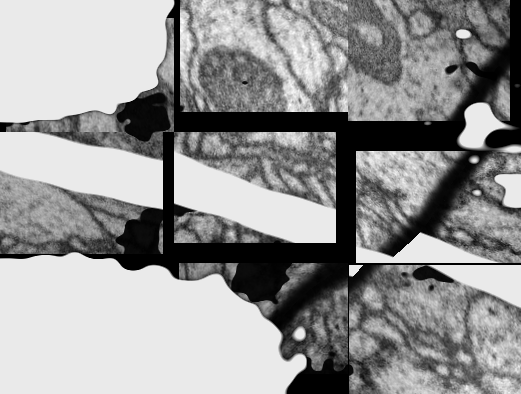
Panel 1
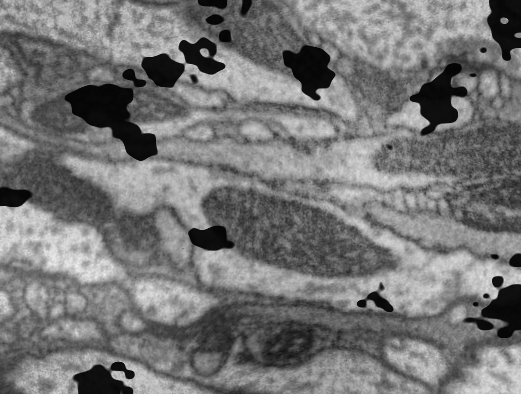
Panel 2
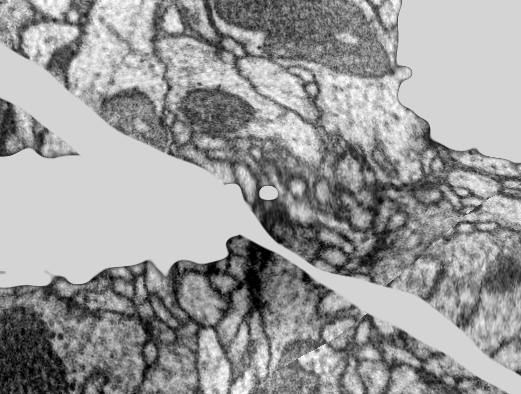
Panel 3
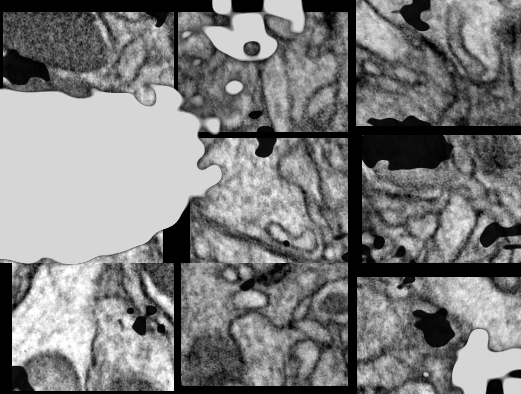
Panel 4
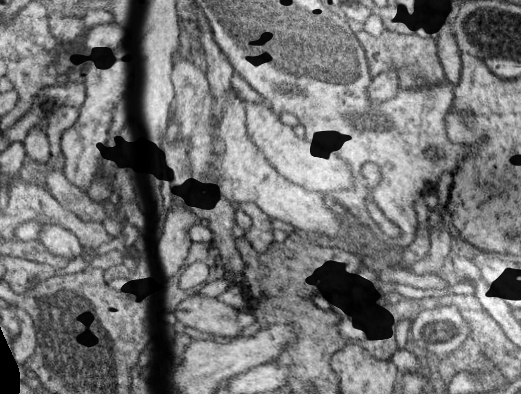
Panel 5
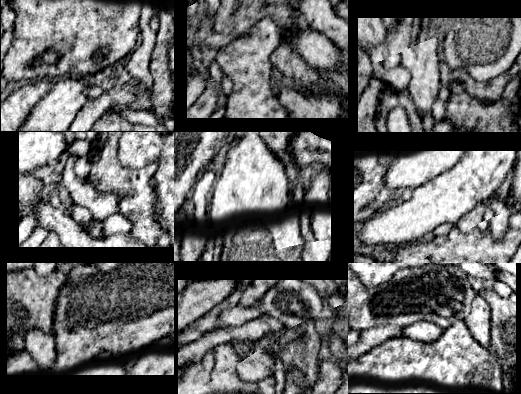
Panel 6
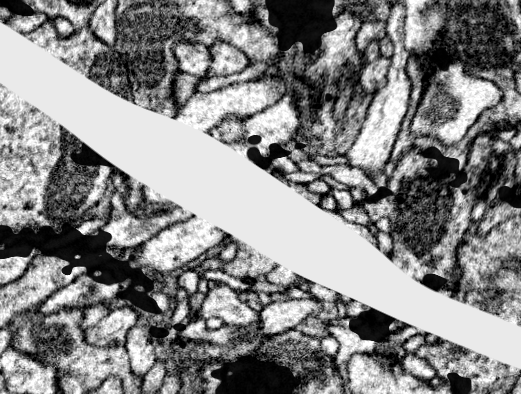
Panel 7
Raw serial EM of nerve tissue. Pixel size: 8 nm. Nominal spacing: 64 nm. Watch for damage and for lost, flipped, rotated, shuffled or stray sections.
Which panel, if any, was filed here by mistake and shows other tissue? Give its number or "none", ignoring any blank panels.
2

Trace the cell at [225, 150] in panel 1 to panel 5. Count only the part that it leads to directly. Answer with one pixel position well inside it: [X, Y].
[220, 216]

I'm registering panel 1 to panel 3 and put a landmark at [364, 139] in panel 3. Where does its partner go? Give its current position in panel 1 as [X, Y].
[385, 179]

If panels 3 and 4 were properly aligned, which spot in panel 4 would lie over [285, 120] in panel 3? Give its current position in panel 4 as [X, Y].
[360, 13]

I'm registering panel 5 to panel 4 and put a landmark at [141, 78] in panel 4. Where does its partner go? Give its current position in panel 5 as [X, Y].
[405, 91]

